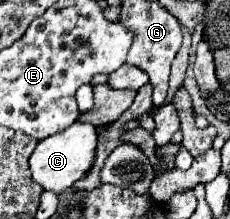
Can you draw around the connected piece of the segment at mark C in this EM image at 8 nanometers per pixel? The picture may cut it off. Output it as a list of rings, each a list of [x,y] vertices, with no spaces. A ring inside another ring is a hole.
[[[75,121],[65,131],[39,141],[37,149],[33,151],[33,155],[29,159],[33,181],[39,183],[45,191],[53,191],[53,193],[61,193],[61,191],[69,189],[73,183],[83,179],[83,175],[93,167],[95,147],[97,147],[95,127],[91,123]]]

